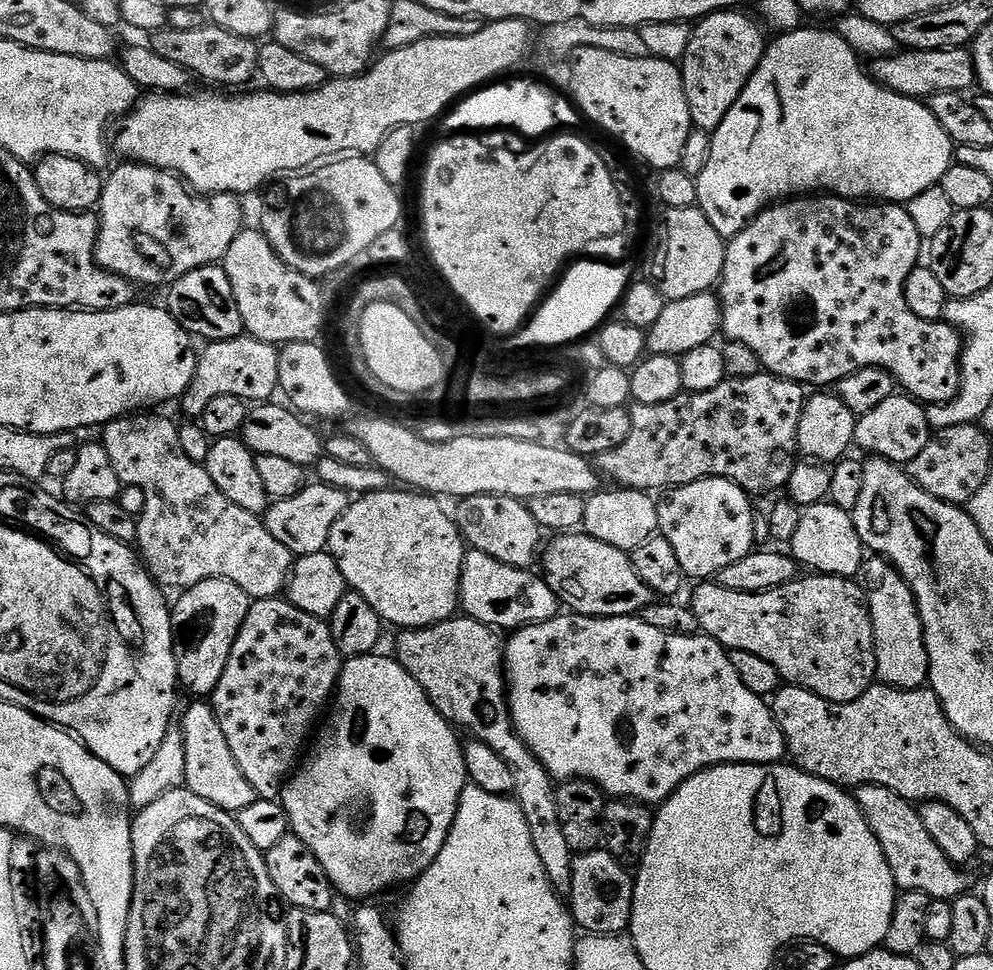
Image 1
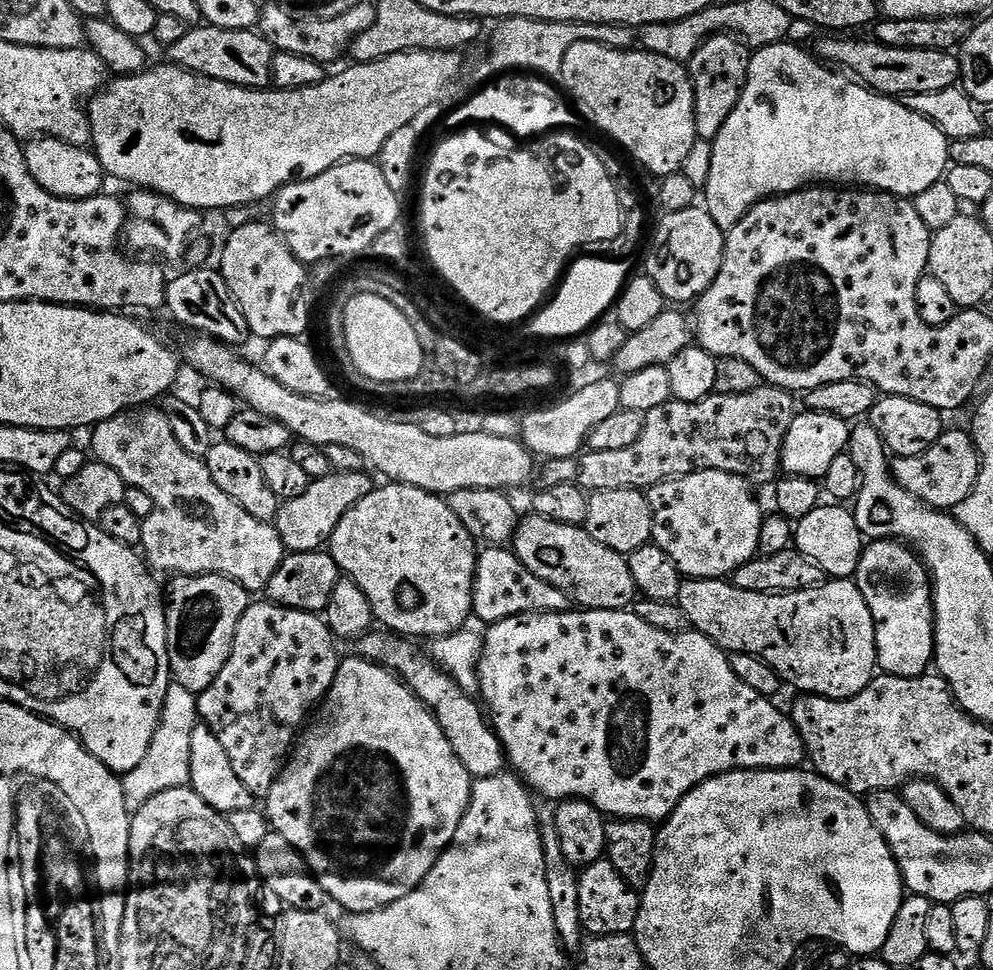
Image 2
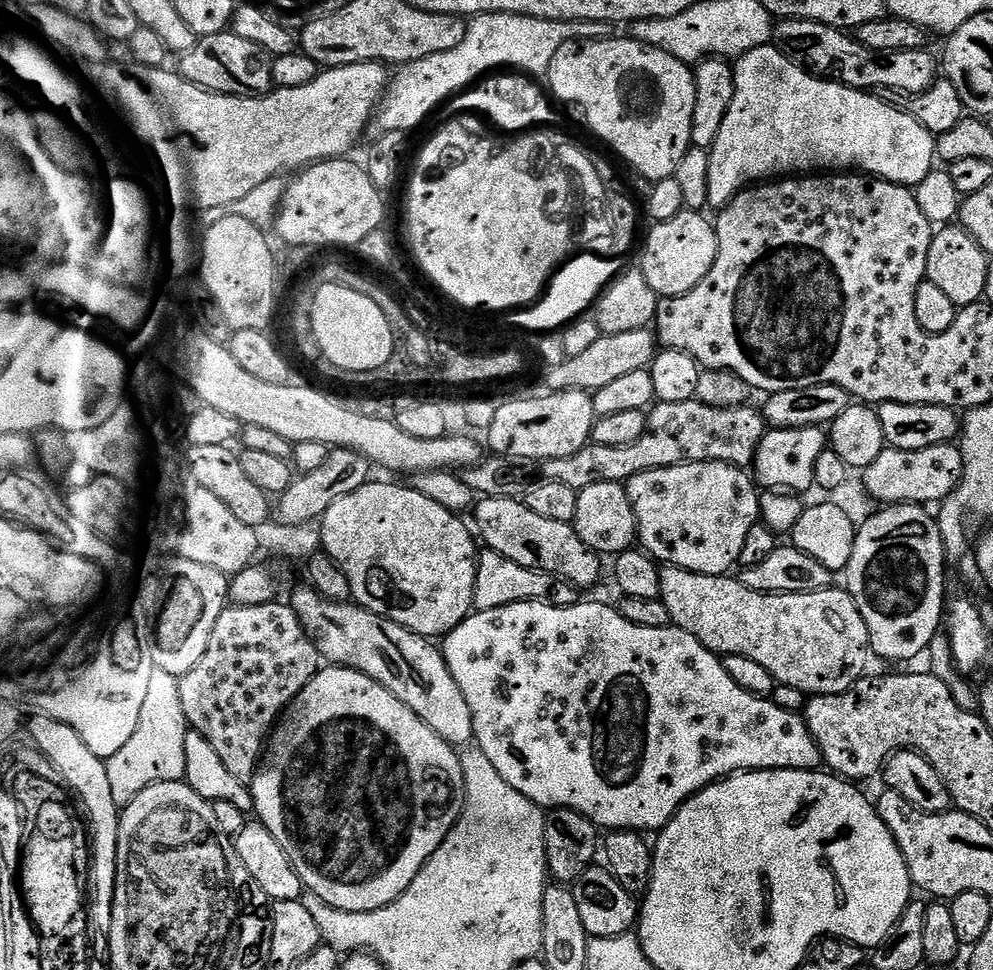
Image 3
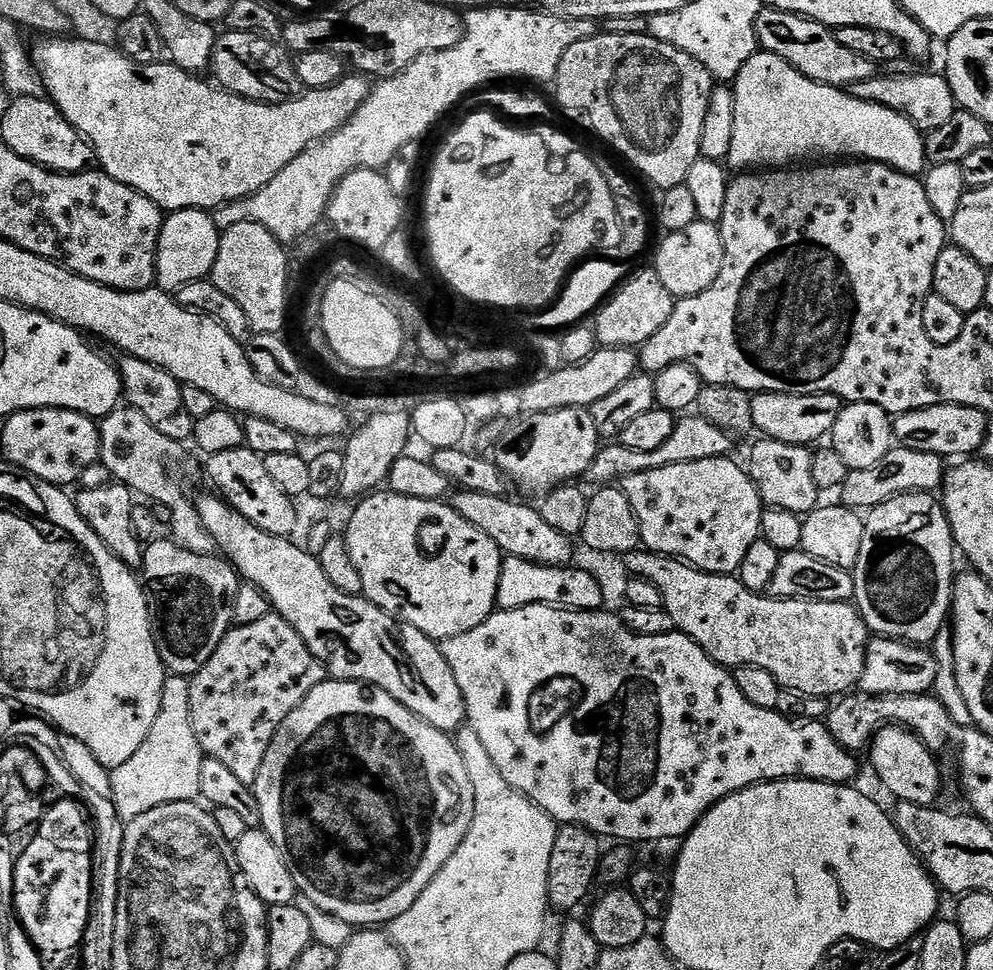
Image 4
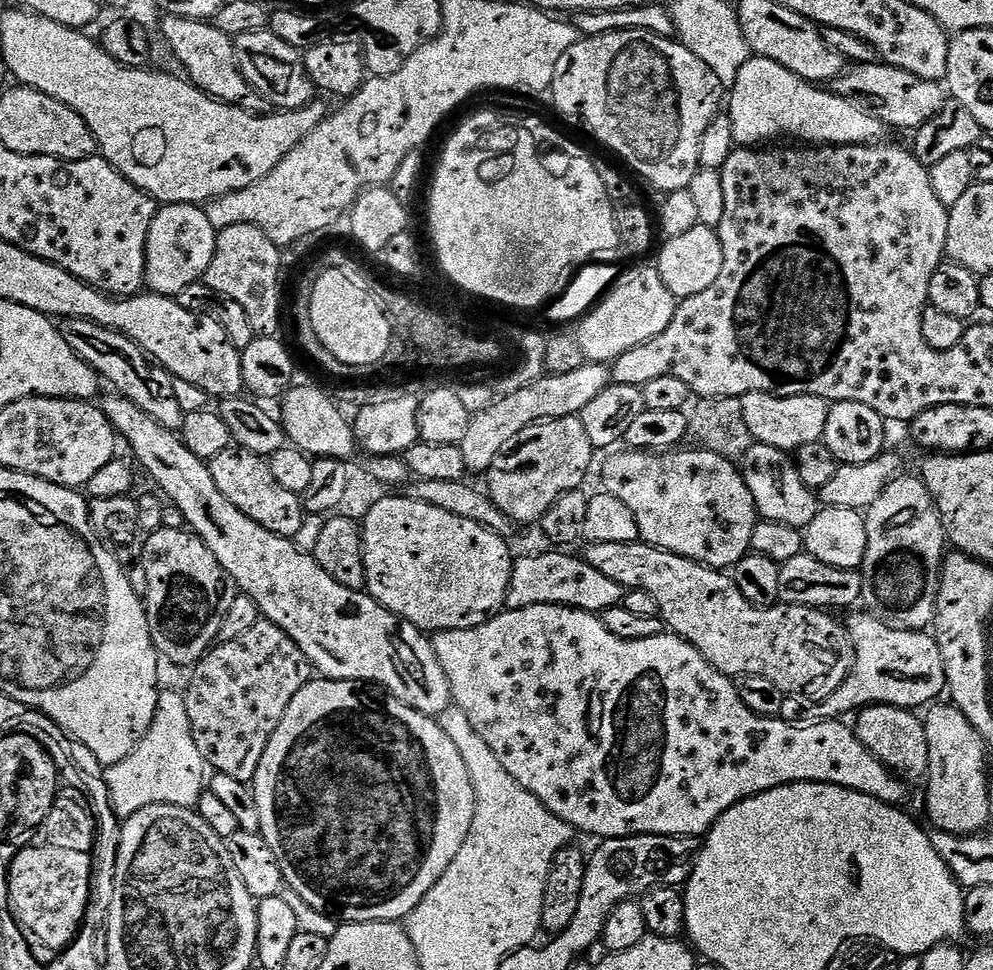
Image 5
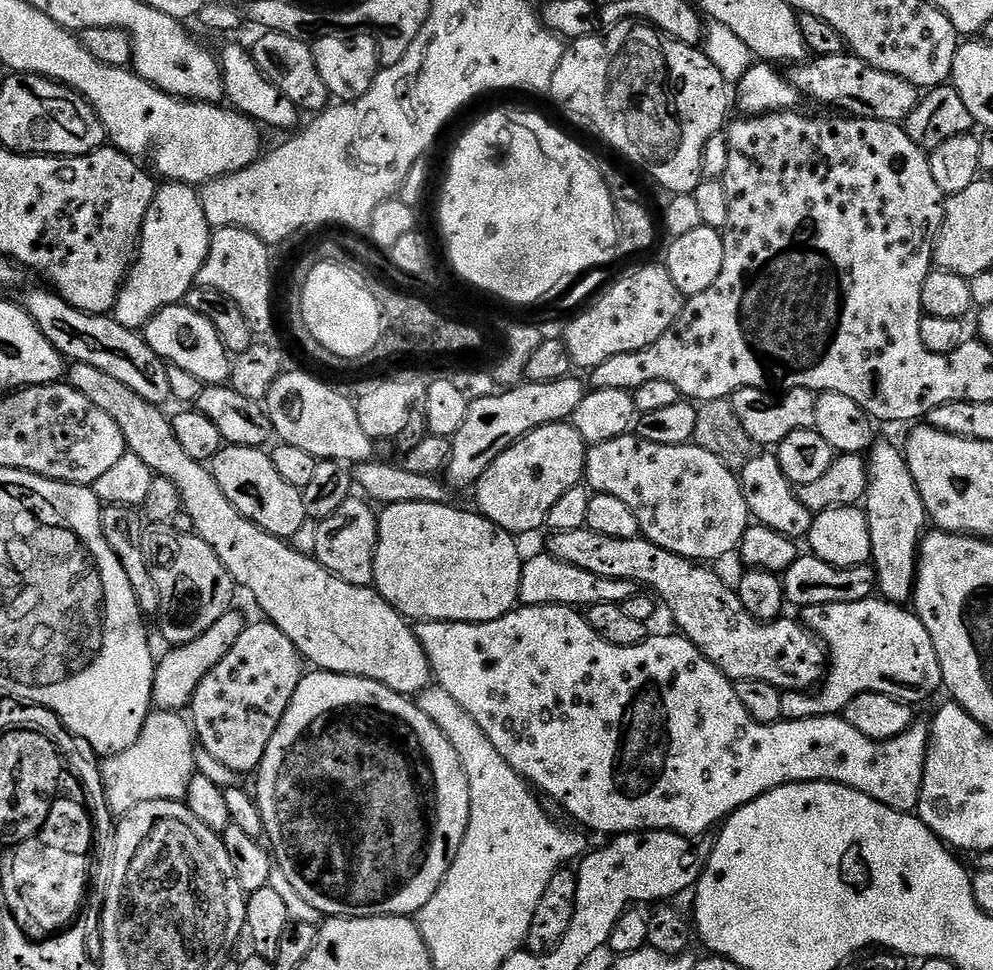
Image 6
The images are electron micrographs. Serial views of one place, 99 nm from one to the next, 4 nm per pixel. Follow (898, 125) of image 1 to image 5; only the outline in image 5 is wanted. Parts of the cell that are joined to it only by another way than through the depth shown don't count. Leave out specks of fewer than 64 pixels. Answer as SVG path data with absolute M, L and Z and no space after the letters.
M752 56L742 70L738 72L738 78L730 87L732 97L727 97L726 114L734 126L734 138L740 146L760 146L765 142L776 142L779 136L793 136L793 141L807 142L812 146L822 144L870 144L881 139L886 132L885 125L878 118L858 110L846 98L837 96L831 90L809 84L808 81L798 78L786 66L778 66L778 62L770 62L770 58Z

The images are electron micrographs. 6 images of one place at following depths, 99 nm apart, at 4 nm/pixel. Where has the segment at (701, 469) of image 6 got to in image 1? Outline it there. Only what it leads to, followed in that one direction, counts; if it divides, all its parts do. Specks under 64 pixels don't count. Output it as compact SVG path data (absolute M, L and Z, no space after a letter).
M706 478L686 486L667 489L658 500L659 535L670 542L685 577L692 582L708 582L726 566L746 558L758 544L757 513L752 513L753 497L726 478Z

